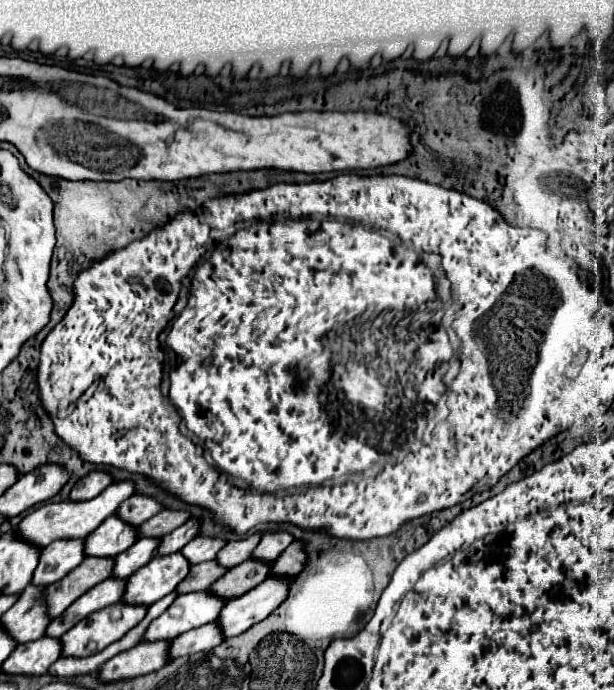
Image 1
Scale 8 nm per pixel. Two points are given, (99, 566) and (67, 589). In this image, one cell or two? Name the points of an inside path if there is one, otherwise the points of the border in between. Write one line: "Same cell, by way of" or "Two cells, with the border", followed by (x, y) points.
Same cell, by way of (87, 580)

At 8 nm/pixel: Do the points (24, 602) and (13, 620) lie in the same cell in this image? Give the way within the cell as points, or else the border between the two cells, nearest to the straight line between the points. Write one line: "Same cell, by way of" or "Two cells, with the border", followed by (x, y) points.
Same cell, by way of (20, 611)

